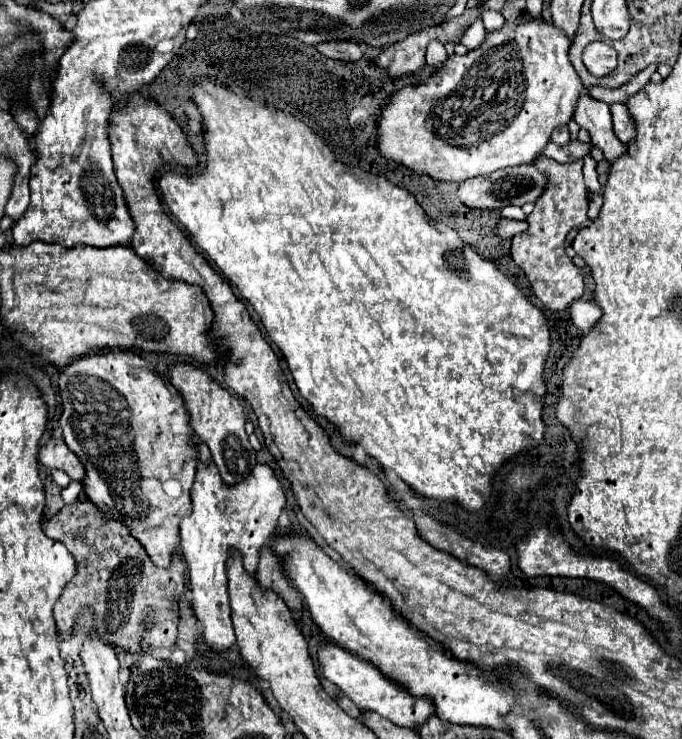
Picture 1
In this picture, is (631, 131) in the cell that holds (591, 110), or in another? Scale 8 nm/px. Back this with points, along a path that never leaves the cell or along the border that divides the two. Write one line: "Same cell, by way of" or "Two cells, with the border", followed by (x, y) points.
Two cells, with the border (610, 106), (613, 122), (613, 131), (615, 132), (615, 135), (619, 138), (619, 141), (622, 141), (626, 144)

